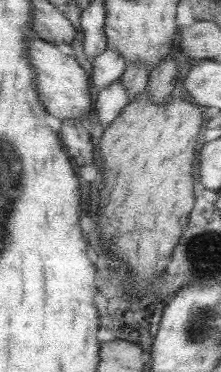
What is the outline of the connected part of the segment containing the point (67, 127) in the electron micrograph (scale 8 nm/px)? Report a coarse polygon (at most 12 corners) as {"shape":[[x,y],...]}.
{"shape":[[61,120],[58,137],[75,164],[93,164],[81,120]]}

